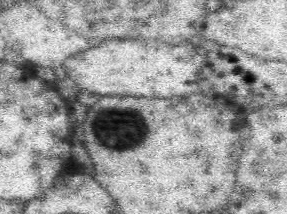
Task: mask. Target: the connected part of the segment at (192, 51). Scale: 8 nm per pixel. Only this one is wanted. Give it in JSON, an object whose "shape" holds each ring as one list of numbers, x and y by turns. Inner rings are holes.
{"shape":[[110,39,104,41,98,47,90,47,88,51,82,51,74,57,70,57,64,65,70,73,70,77,84,89,96,91,98,95,134,95,134,97,172,97,182,96,187,97,194,95,196,91,200,90,200,79,198,72,206,61,207,51,200,45,168,45,168,43,160,43,160,41,134,41,134,39]]}

